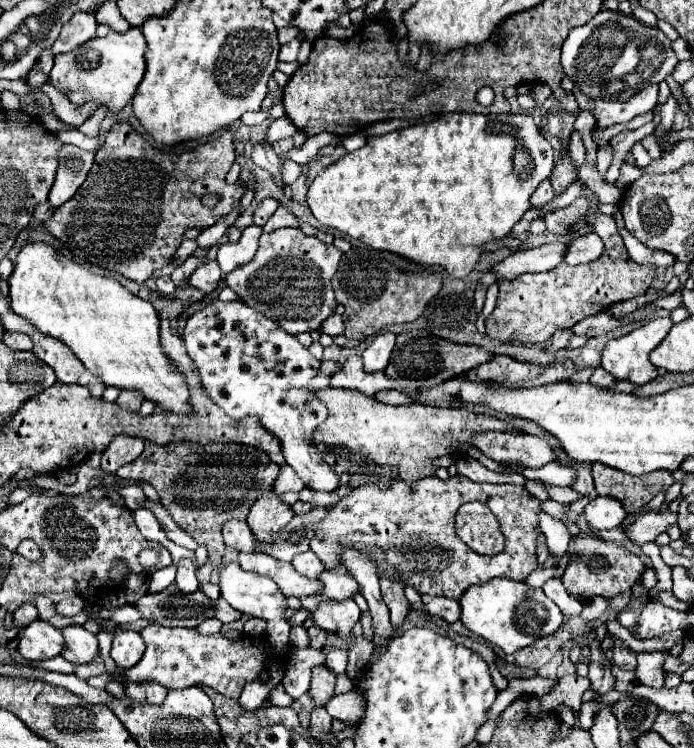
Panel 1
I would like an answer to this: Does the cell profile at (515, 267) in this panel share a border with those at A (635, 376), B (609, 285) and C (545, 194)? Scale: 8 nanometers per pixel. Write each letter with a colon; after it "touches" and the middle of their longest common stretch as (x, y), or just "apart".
A: apart
B: touches (530, 272)
C: apart

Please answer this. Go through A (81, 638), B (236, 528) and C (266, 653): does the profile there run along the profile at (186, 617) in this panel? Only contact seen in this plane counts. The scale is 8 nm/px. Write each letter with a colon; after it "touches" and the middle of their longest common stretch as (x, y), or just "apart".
A: apart
B: apart
C: touches (172, 627)

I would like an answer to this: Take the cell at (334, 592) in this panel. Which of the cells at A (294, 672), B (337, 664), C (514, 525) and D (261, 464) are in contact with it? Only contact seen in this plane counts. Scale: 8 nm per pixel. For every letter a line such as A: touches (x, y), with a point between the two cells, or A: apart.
A: apart
B: apart
C: touches (333, 568)
D: apart

